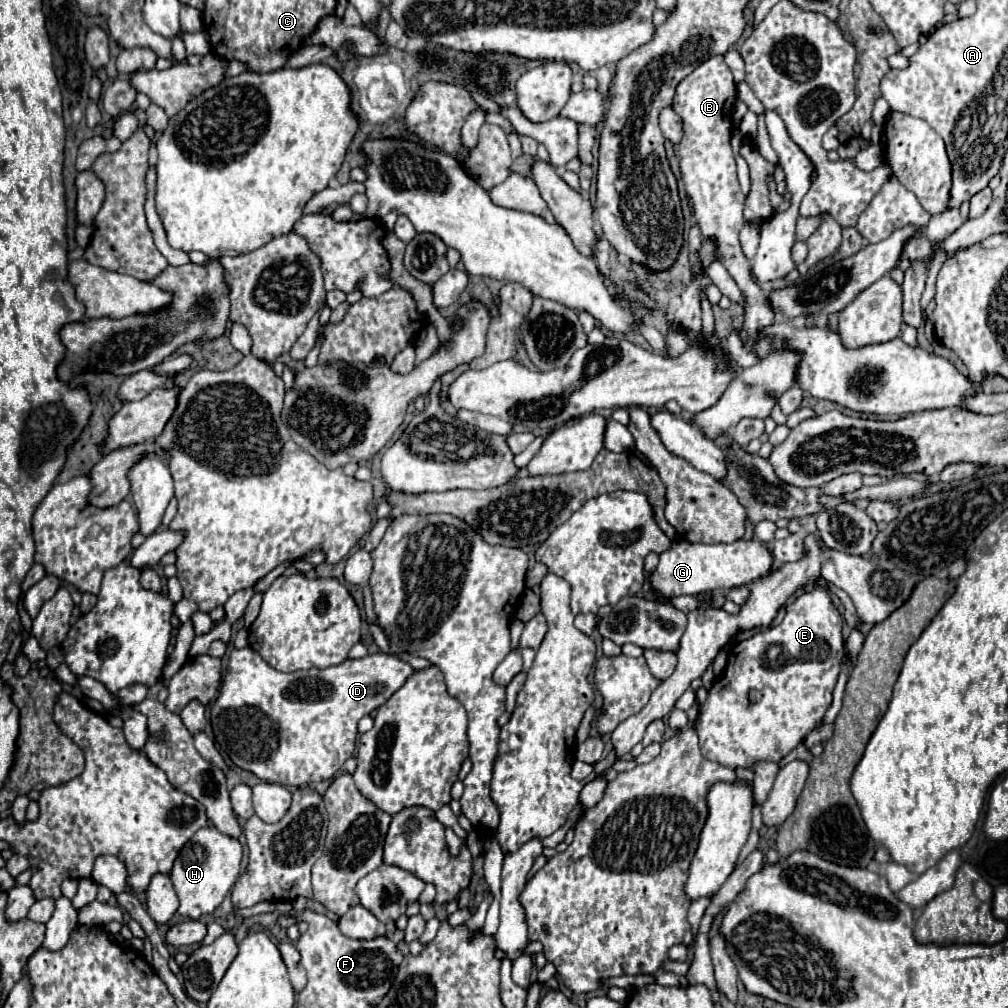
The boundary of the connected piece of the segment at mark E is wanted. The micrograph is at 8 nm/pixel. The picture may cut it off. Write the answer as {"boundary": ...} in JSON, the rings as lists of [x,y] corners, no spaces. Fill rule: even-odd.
{"boundary":[[[816,587],[810,593],[800,595],[792,603],[786,605],[786,617],[780,625],[758,631],[754,637],[734,645],[728,655],[728,663],[722,675],[716,677],[712,689],[708,691],[708,699],[700,707],[700,717],[694,721],[694,729],[700,739],[700,753],[726,765],[730,769],[744,767],[752,769],[756,761],[780,761],[798,743],[806,739],[806,735],[822,721],[824,713],[832,705],[832,691],[840,673],[840,661],[844,651],[842,639],[842,615],[834,607],[830,593],[822,587]],[[756,689],[760,691],[760,699],[756,703],[750,701],[748,693]],[[716,697],[716,705],[724,717],[712,717],[712,701]]]}

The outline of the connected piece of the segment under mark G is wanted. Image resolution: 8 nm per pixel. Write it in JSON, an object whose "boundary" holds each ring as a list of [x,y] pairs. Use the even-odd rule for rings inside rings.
{"boundary":[[[674,539],[670,549],[660,555],[656,569],[650,573],[650,585],[664,597],[700,595],[714,589],[732,589],[750,585],[756,579],[766,577],[772,571],[774,555],[762,543],[738,539],[734,543],[690,543],[686,539]]]}

